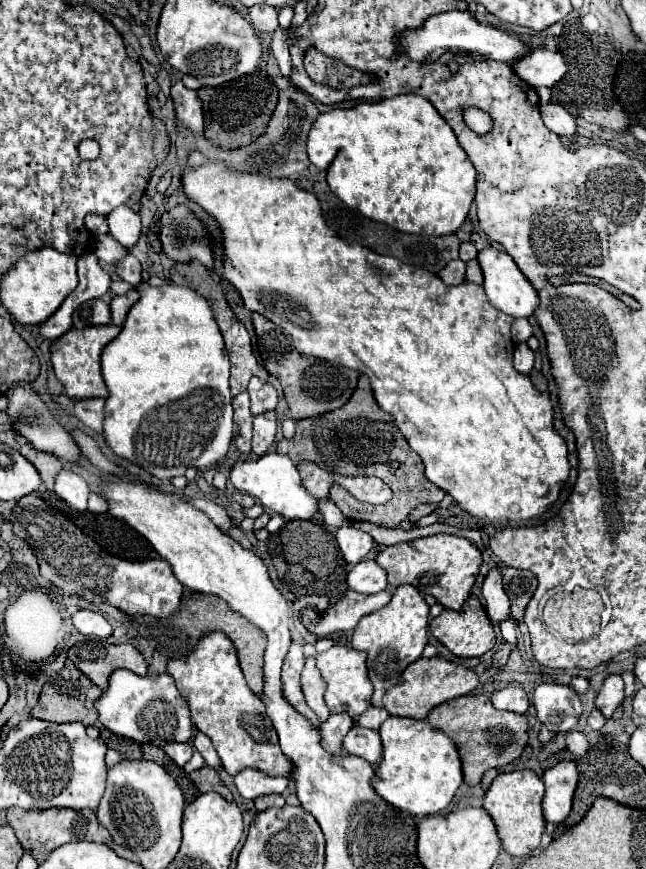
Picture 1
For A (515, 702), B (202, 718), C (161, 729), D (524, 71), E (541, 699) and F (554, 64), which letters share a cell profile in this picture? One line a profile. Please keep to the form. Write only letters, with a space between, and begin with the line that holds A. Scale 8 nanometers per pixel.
A
B
C
D F
E

